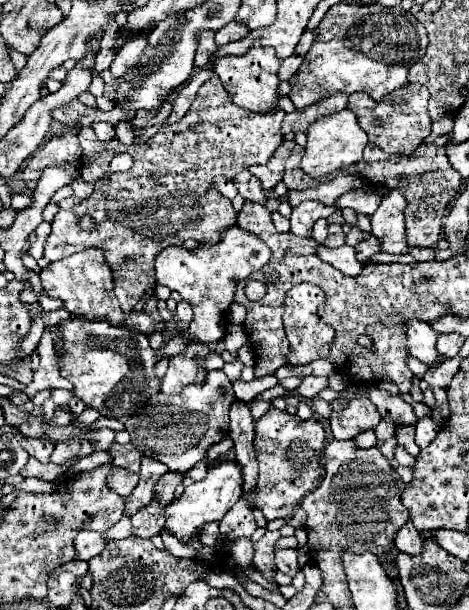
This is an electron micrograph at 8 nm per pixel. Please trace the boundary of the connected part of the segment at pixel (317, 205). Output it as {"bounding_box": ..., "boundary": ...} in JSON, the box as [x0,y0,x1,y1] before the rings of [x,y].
{"bounding_box":[290,201,338,237],"boundary":[[[304,201],[292,209],[290,231],[298,237],[312,237],[312,227],[316,219],[329,217],[334,211],[338,211],[338,205],[326,206],[320,201]]]}

